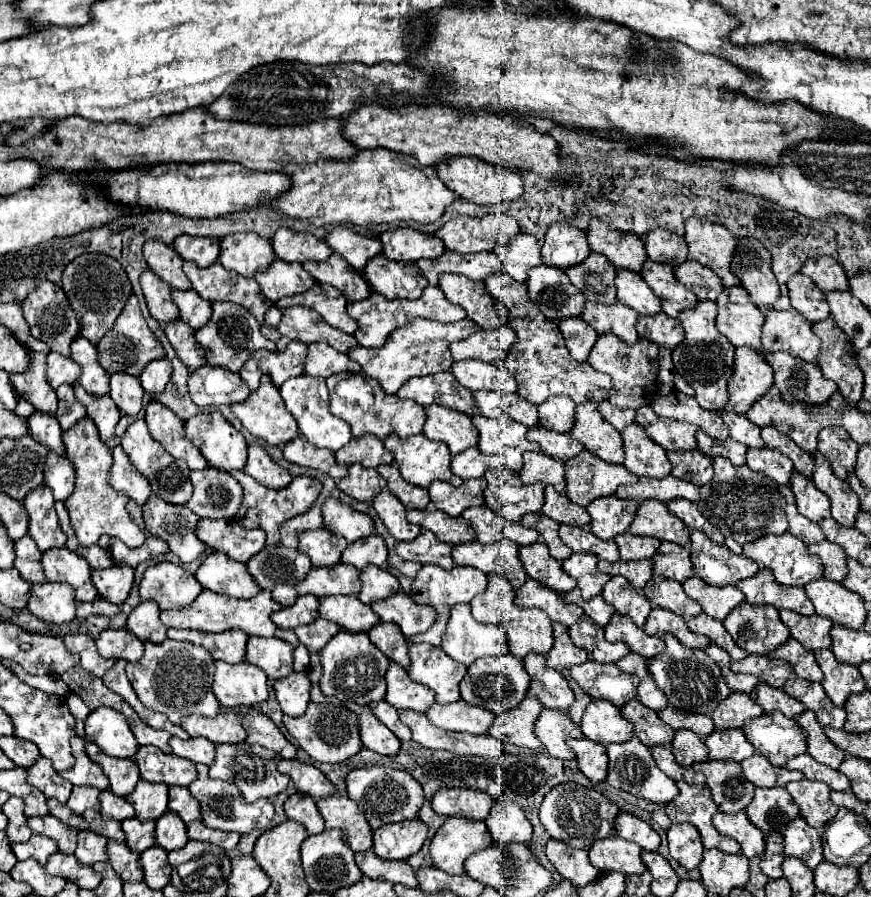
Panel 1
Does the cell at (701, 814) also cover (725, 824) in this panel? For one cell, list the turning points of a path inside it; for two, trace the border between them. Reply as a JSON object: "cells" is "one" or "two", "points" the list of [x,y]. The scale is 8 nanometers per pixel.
{"cells":"two","points":[[718,810],[712,818],[715,829],[721,835],[732,837],[735,841],[738,841],[740,852]]}

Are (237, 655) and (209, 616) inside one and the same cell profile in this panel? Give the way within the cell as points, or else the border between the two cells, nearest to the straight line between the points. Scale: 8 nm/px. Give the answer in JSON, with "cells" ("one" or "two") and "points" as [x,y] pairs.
{"cells":"two","points":[[168,628],[199,630],[212,634],[224,633],[231,629],[240,629],[250,636]]}

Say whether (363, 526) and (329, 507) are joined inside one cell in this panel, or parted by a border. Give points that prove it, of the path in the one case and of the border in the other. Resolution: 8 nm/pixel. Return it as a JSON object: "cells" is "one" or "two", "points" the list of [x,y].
{"cells":"one","points":[[345,516]]}

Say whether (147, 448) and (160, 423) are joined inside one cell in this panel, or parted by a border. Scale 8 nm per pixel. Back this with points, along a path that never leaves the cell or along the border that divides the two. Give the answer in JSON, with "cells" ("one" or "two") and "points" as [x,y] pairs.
{"cells":"two","points":[[144,418],[151,437],[158,441],[175,459],[185,461],[191,470]]}

